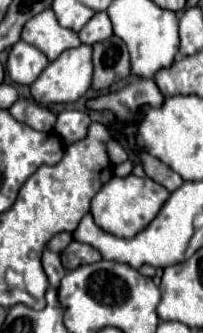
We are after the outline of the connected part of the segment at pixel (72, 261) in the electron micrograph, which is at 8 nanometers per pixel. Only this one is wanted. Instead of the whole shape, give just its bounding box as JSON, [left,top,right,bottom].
[61,240,101,270]

